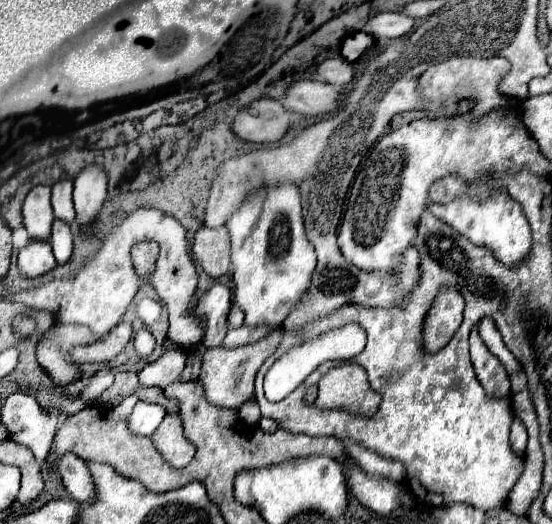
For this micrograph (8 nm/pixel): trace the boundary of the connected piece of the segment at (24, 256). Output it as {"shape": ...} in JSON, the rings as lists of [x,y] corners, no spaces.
{"shape":[[[29,241],[21,251],[19,251],[19,269],[27,277],[37,277],[47,271],[51,271],[57,261],[53,257],[49,241]]]}

